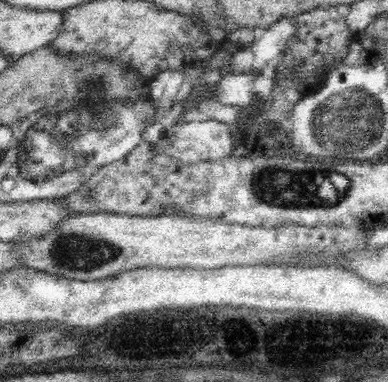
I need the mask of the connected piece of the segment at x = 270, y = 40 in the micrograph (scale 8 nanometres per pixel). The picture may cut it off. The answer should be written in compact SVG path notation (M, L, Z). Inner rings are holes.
M285 16L260 30L260 37L252 43L254 61L251 72L257 76L253 90L262 99L271 96L277 63L293 35L295 35L295 17Z

